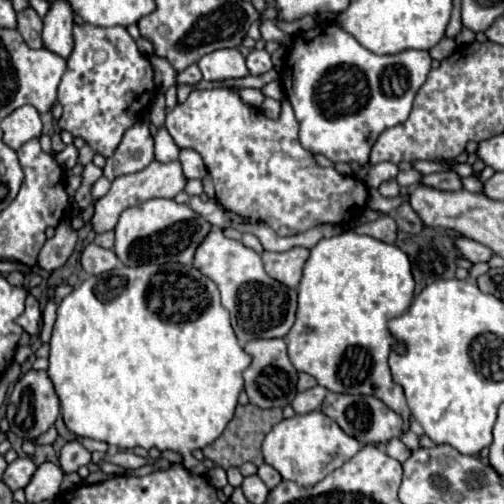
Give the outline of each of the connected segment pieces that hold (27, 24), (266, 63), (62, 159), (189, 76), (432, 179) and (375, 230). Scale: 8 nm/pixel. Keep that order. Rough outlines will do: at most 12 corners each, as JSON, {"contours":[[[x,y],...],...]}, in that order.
{"contours":[[[31,6],[17,12],[17,30],[31,48],[43,48],[43,20]],[[253,48],[247,56],[251,76],[273,68],[269,52]],[[70,144],[55,154],[65,169],[77,164],[78,149]],[[195,64],[179,72],[177,84],[197,84],[203,80]],[[455,172],[421,176],[419,184],[455,192],[461,178]],[[391,216],[359,226],[357,232],[393,244],[397,224]]]}

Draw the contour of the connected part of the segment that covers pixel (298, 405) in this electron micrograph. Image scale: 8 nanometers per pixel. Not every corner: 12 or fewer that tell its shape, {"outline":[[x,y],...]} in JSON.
{"outline":[[323,386],[299,392],[291,402],[297,414],[321,408]]}

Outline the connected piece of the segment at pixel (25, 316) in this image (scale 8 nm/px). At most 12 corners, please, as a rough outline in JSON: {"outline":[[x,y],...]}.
{"outline":[[27,296],[25,312],[17,322],[31,338],[41,330],[41,310]]}

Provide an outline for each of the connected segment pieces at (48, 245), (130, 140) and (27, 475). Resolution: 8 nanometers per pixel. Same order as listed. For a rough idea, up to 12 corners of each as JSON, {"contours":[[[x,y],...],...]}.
{"contours":[[[63,220],[39,252],[39,268],[53,272],[71,256],[77,230]],[[143,118],[107,158],[105,178],[143,170],[153,160],[153,138]],[[29,456],[17,458],[3,472],[11,490],[29,484],[35,464]]]}

